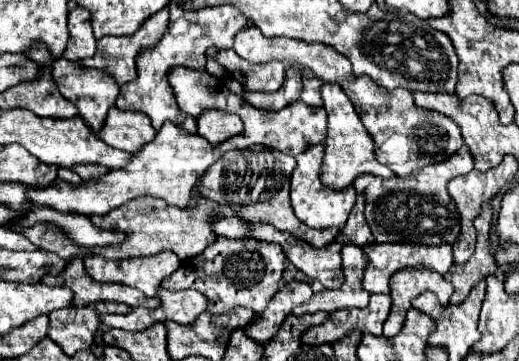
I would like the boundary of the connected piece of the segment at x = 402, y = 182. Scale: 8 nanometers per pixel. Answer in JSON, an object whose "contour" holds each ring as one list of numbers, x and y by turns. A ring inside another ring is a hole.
{"contour":[[457,151,449,161,431,165,429,169,421,169,413,177,401,179,375,179,375,177,359,177,355,181,355,189,365,193,365,217,375,235,377,243,419,243,419,245,453,245,461,235,461,223,457,205,449,197,447,183,459,175,467,175,475,169,475,159,469,151]]}

